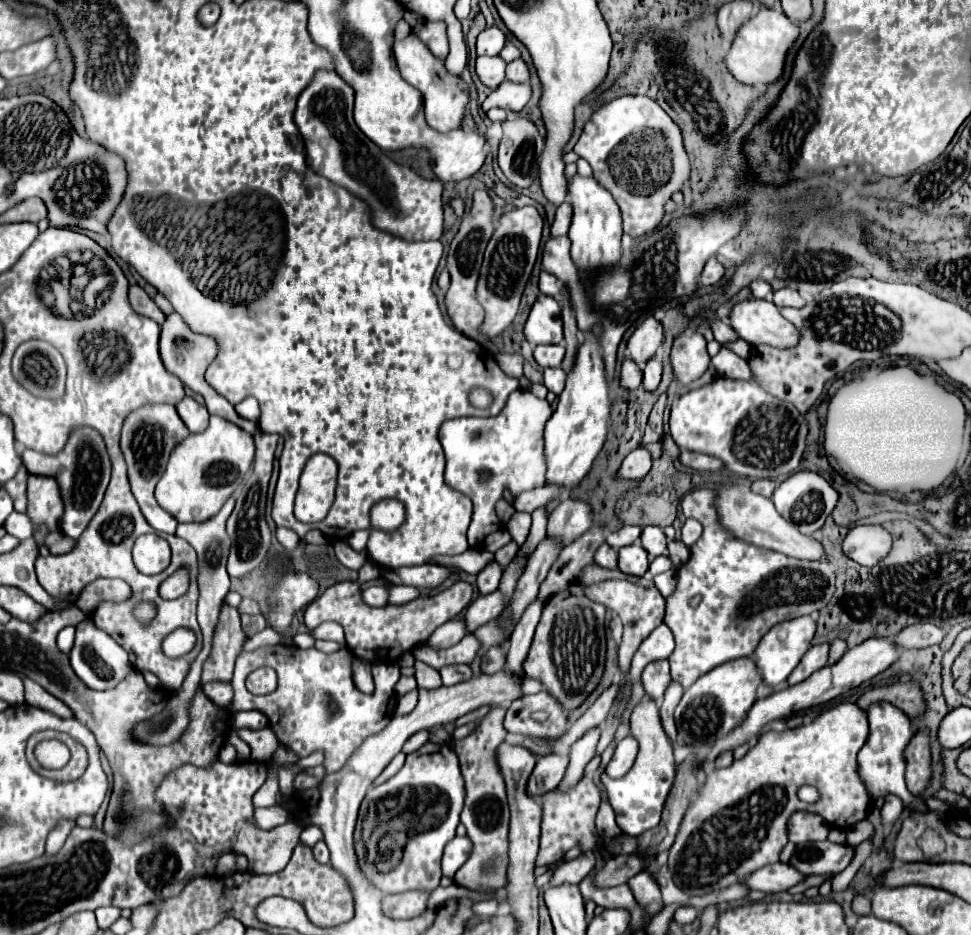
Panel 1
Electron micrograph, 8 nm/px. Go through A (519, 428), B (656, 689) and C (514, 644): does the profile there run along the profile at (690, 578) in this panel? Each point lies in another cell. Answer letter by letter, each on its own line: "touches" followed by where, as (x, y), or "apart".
A: apart
B: touches (669, 670)
C: apart

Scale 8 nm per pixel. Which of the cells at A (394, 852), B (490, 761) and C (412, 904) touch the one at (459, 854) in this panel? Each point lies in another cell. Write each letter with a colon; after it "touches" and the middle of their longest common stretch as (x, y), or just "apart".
A: touches (442, 854)
B: touches (467, 857)
C: apart

